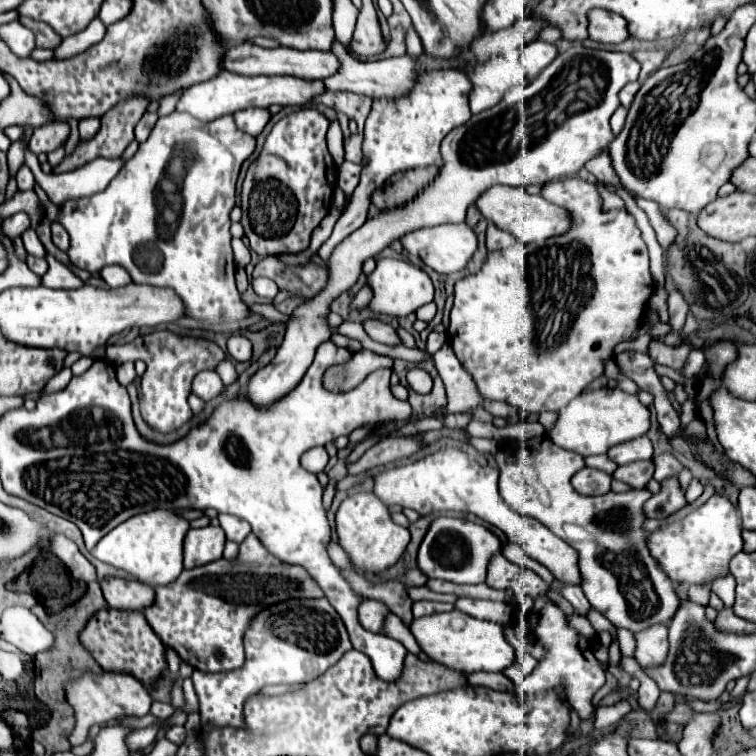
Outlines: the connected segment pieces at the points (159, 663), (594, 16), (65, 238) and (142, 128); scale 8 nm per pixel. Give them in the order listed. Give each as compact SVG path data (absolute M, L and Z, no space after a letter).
M111 607L99 609L79 633L79 641L89 649L91 657L105 669L105 671L123 671L137 677L141 683L149 685L153 679L167 669L165 663L165 647L147 623L141 611L119 611Z
M591 9L587 13L587 31L589 31L589 37L593 41L599 41L599 43L621 43L629 37L627 33L627 21L611 11L605 11L605 9Z
M55 221L55 223L51 225L51 231L53 231L53 243L55 243L61 251L67 251L67 249L69 249L69 235L67 235L65 227Z
M145 113L145 115L139 119L139 123L137 123L137 127L135 127L135 139L137 139L139 143L147 141L147 137L149 137L155 121L157 121L157 113Z

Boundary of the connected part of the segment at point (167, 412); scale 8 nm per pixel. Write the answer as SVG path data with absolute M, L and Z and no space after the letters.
M153 331L149 335L139 335L127 345L107 345L106 359L119 366L126 360L141 360L147 363L147 371L141 377L141 415L157 431L173 431L187 423L193 411L187 405L187 395L191 391L193 377L203 369L215 369L215 365L225 359L225 353L217 343L197 337L179 337L171 331Z

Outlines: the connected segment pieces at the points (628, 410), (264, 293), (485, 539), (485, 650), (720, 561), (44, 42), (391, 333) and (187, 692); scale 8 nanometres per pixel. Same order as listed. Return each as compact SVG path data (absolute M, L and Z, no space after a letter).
M591 389L579 393L563 409L559 409L557 421L547 433L547 437L569 451L579 453L581 457L605 453L611 445L623 443L635 437L641 437L649 429L649 409L635 397L621 389Z
M253 279L251 285L253 285L253 291L255 291L259 297L273 299L273 297L277 295L277 285L275 285L271 279Z
M437 517L429 525L419 553L417 553L417 567L429 579L443 579L451 583L485 583L487 565L493 555L501 551L501 541L495 533L487 527L471 523L467 519L455 517Z
M457 609L449 613L435 613L413 619L409 625L413 637L417 639L423 653L435 663L441 663L453 671L475 673L475 671L503 671L513 663L513 647L503 637L503 627L499 623L481 621L469 617Z
M713 493L713 497L707 503L693 509L683 519L667 523L667 525L659 527L657 531L649 533L645 541L647 541L647 549L649 549L651 557L657 561L657 565L665 571L665 575L675 585L685 585L685 587L689 587L689 585L711 585L715 579L725 577L729 573L729 561L733 559L733 555L737 555L743 549L739 511L725 495Z
M21 17L23 25L33 29L35 35L37 35L37 47L43 47L43 49L55 49L59 43L61 43L61 37L47 25L47 23L41 23L41 21L33 21L29 17Z
M369 319L363 323L367 335L377 341L377 343L383 343L383 345L401 345L401 337L397 335L397 331L389 325L389 323L383 323L379 319Z
M191 679L183 681L183 695L185 695L185 711L187 713L195 713L197 707L199 707L199 703L197 703L197 695L195 695Z

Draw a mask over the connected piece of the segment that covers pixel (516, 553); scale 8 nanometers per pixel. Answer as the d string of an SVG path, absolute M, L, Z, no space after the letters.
M507 543L507 545L503 547L503 557L507 557L509 561L513 561L513 563L519 565L519 567L525 567L525 569L535 571L535 573L541 577L541 569L539 569L539 567L543 567L543 565L541 565L539 561L535 561L533 557L529 557L527 553L523 553L523 547L521 547L521 545Z

